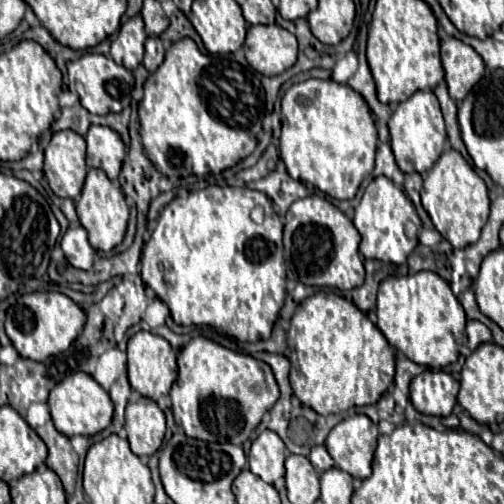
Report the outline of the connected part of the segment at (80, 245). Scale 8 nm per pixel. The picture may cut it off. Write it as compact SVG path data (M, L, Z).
M74 227L68 229L60 241L60 247L64 251L66 261L76 267L76 269L84 269L88 271L92 267L94 255L96 251L92 249L92 245L88 243L88 235L84 231L84 227Z

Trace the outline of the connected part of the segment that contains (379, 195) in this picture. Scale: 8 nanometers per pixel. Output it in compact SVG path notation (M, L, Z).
M380 175L366 187L364 197L354 213L354 227L362 237L360 253L366 259L380 259L384 263L402 265L418 245L418 231L422 221L406 193L398 189L390 179Z

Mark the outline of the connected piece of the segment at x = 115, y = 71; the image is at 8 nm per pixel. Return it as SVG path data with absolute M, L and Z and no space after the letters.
M86 53L80 59L76 59L72 63L72 75L70 75L70 65L68 65L68 79L74 83L74 89L80 95L82 107L86 107L90 113L96 113L96 115L120 113L134 87L132 73L126 67L116 65L110 57L100 55L100 53Z

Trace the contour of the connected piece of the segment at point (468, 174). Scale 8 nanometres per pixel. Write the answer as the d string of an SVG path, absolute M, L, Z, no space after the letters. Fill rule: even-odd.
M456 149L444 151L440 159L430 167L420 195L422 205L428 211L434 227L440 231L444 239L452 243L454 249L464 249L478 241L480 231L488 221L490 197L486 183L476 175L476 171Z

